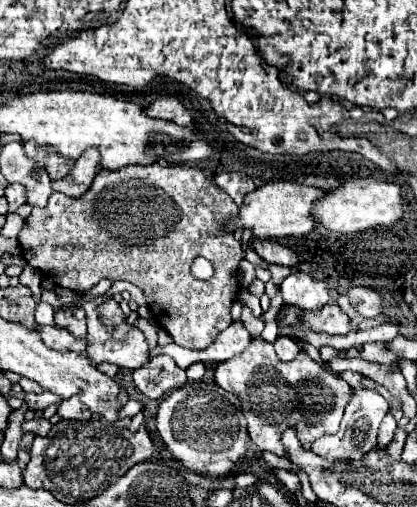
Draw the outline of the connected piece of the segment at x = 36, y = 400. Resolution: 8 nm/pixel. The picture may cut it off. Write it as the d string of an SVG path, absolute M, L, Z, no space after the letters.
M29 392L29 394L25 394L23 400L25 400L25 404L29 406L29 410L33 410L33 412L43 410L43 408L47 408L49 404L59 404L59 402L61 402L61 398L55 396L53 392L41 392L41 394Z

